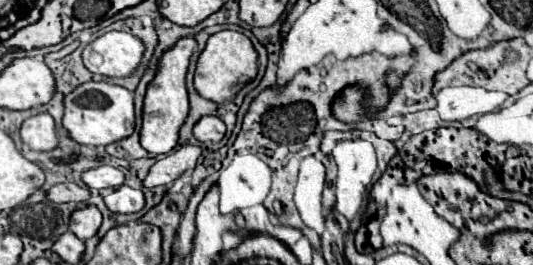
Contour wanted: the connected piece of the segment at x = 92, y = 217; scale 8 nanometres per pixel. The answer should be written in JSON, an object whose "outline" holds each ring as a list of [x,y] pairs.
{"outline":[[[86,205],[86,207],[76,209],[76,211],[72,213],[72,219],[70,219],[68,227],[70,227],[70,231],[72,231],[78,239],[86,241],[86,239],[90,239],[92,235],[96,235],[100,223],[102,223],[102,215],[100,215],[98,207],[96,207],[96,205]]]}

